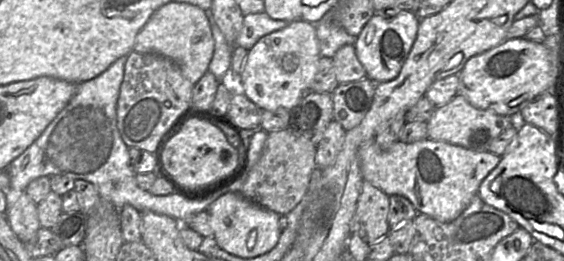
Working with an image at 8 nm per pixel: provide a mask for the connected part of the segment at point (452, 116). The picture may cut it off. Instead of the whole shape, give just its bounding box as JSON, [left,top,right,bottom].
[427,95,512,151]

